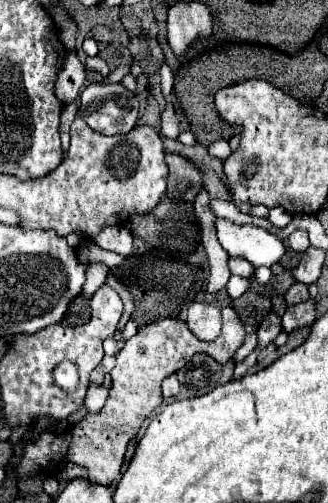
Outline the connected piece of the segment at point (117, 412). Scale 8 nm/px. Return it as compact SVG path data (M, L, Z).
M232 307L222 309L222 333L216 341L208 343L196 339L190 333L188 325L178 317L168 317L142 327L132 339L124 343L124 347L116 355L116 365L112 369L114 385L102 411L96 415L86 415L76 427L67 428L66 432L59 435L56 435L56 428L52 426L50 430L44 430L38 441L27 441L24 457L18 467L18 477L36 471L46 471L52 465L60 469L66 461L70 461L86 467L90 473L88 479L92 483L112 485L120 477L120 467L130 439L138 433L144 419L162 403L162 391L160 391L162 379L182 369L192 359L194 353L206 353L222 365L228 361L232 363L236 349L240 349L244 341L246 341L246 327Z

